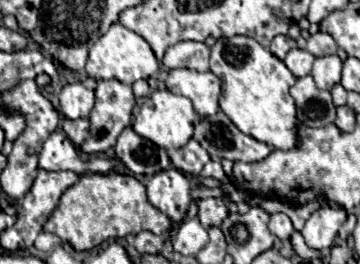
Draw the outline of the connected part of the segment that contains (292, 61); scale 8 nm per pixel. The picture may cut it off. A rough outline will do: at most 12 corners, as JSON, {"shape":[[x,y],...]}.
{"shape":[[292,48],[284,64],[296,76],[308,76],[314,56]]}

